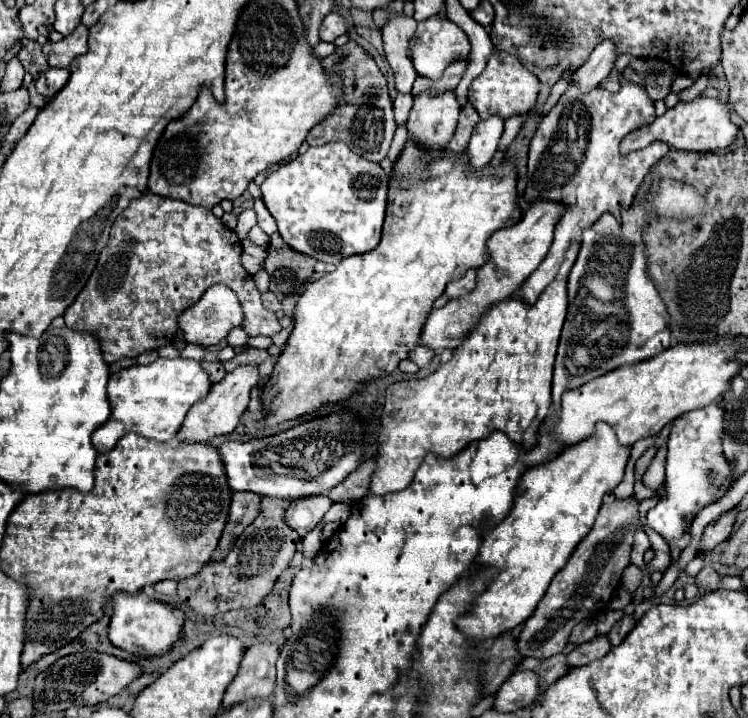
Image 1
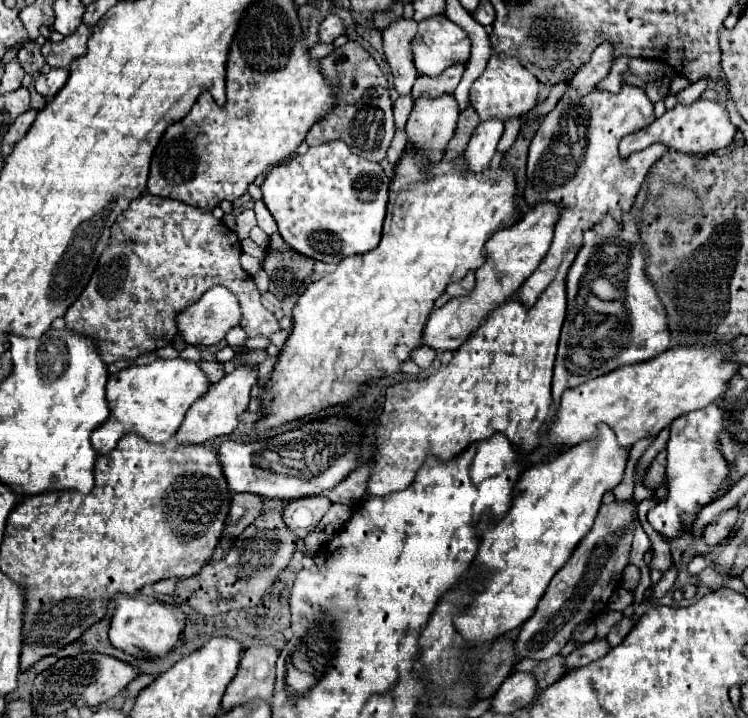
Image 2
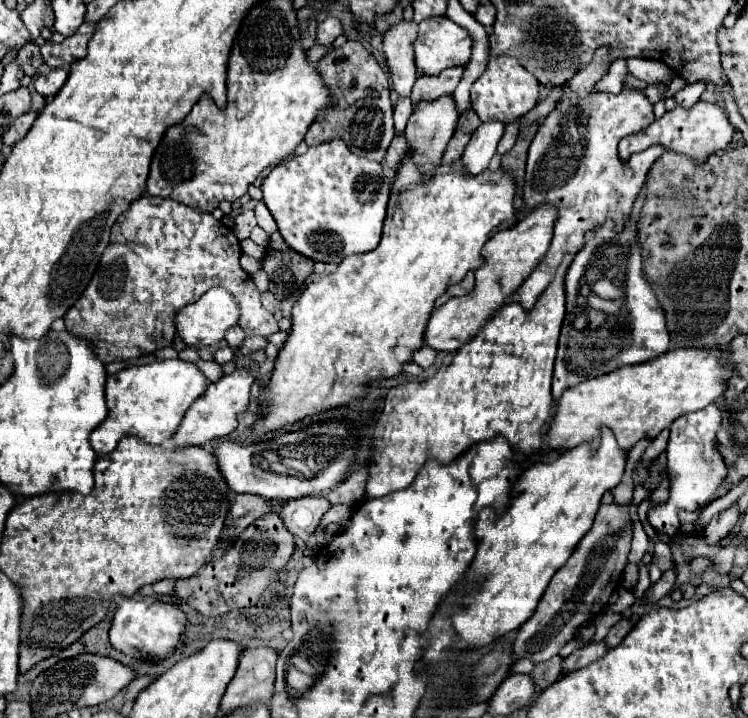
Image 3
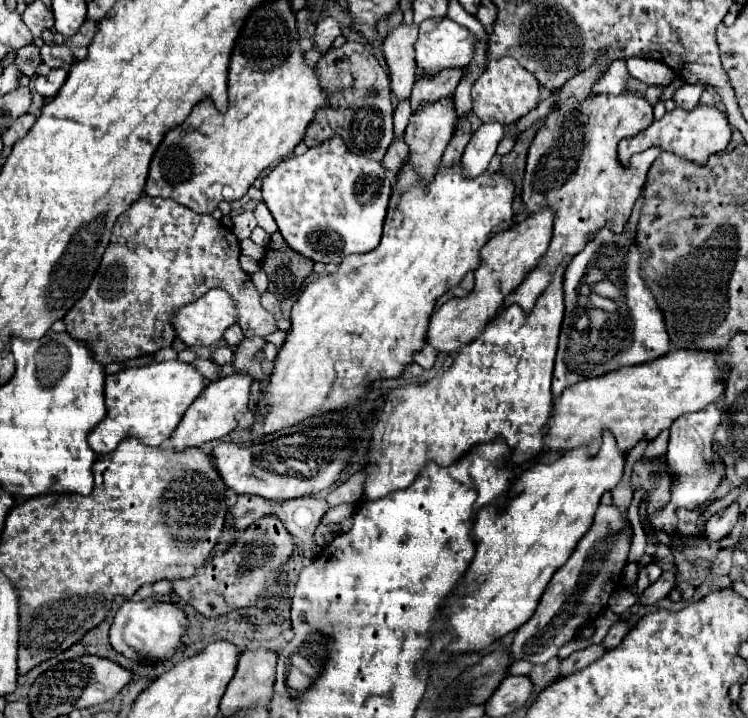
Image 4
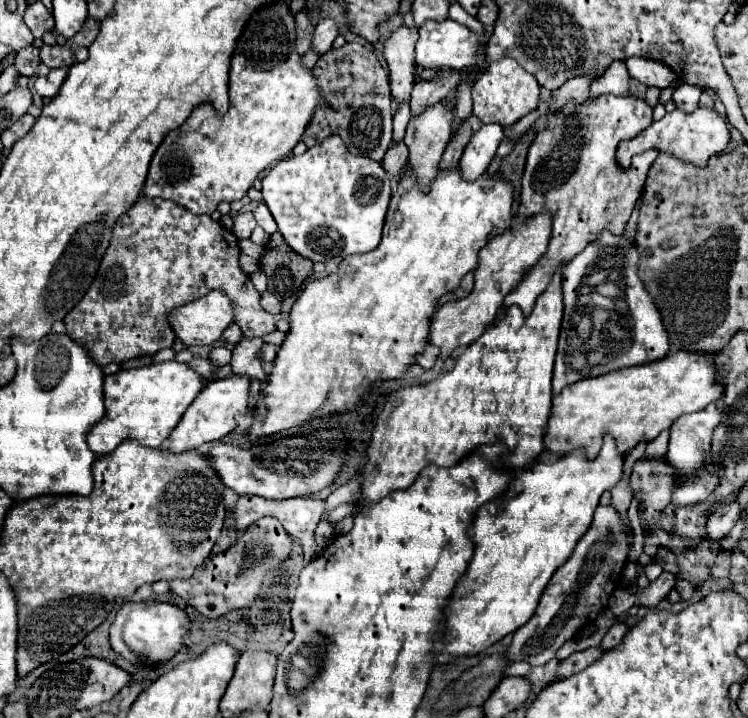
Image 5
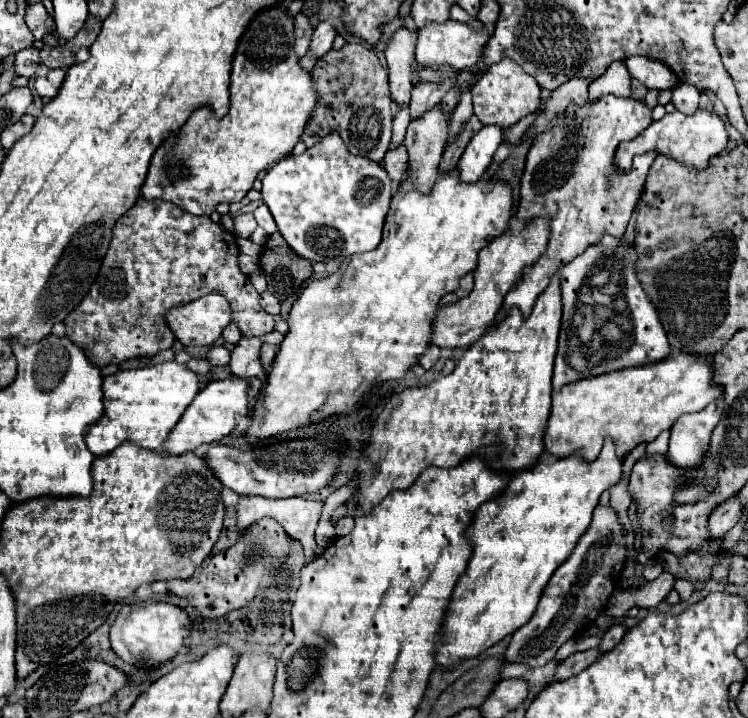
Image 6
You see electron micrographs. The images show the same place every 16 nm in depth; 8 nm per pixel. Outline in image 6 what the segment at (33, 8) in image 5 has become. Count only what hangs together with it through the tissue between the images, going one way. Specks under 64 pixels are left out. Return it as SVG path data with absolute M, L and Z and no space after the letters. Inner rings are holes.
M36 4L36 6L30 6L26 10L26 24L30 28L30 32L36 36L36 38L44 38L48 34L54 34L54 26L52 26L52 18L50 14L46 12L46 8L42 4Z

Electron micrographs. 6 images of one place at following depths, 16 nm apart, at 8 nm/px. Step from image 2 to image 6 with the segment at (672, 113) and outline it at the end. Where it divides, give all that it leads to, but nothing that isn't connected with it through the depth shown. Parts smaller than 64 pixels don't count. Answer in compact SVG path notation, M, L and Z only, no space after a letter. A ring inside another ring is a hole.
M698 110L694 116L684 116L682 112L672 112L666 114L662 120L652 122L642 134L638 134L630 142L622 142L614 154L614 164L618 172L630 172L632 168L632 158L644 152L656 152L668 158L674 158L676 162L694 168L694 170L704 170L708 166L708 160L716 154L720 154L726 148L728 134L724 128L724 122L710 110Z

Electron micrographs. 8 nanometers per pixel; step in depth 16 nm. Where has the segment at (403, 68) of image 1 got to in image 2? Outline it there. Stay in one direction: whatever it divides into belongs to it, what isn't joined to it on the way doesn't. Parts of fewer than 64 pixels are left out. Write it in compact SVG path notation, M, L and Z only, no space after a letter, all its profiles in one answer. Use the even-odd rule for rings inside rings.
M400 18L384 30L384 56L392 70L394 90L400 96L410 94L418 76L412 60L412 40L416 38L418 24L414 20Z

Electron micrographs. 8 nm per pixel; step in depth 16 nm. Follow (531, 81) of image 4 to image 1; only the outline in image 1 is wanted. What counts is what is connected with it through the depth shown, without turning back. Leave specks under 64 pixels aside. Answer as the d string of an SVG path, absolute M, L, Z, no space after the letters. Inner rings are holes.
M492 52L484 72L472 82L468 98L470 104L476 108L476 112L480 114L480 118L500 116L502 120L508 120L518 114L524 116L534 108L538 88L540 88L540 80L536 80L536 76L528 72L516 56L510 56L506 52Z

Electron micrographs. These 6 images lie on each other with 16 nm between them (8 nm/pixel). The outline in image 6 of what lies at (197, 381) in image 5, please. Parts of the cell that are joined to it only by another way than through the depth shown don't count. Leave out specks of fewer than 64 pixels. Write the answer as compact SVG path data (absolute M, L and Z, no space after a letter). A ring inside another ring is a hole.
M162 362L150 368L120 370L102 380L104 414L86 430L86 446L94 456L110 454L124 440L136 442L142 448L162 448L168 432L180 420L182 412L200 392L198 374L184 364Z

